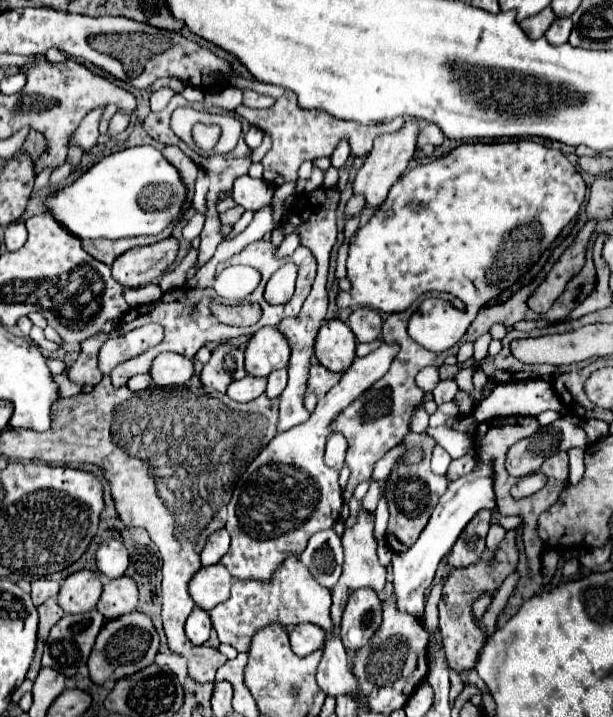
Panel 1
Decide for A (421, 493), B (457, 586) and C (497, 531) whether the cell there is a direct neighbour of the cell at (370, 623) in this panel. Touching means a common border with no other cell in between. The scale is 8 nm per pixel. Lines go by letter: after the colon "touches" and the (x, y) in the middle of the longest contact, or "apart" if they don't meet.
A: apart
B: apart
C: apart

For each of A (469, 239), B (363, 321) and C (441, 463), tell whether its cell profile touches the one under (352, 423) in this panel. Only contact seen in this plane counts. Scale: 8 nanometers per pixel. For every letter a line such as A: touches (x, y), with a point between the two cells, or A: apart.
A: touches (399, 311)
B: touches (381, 328)
C: apart

